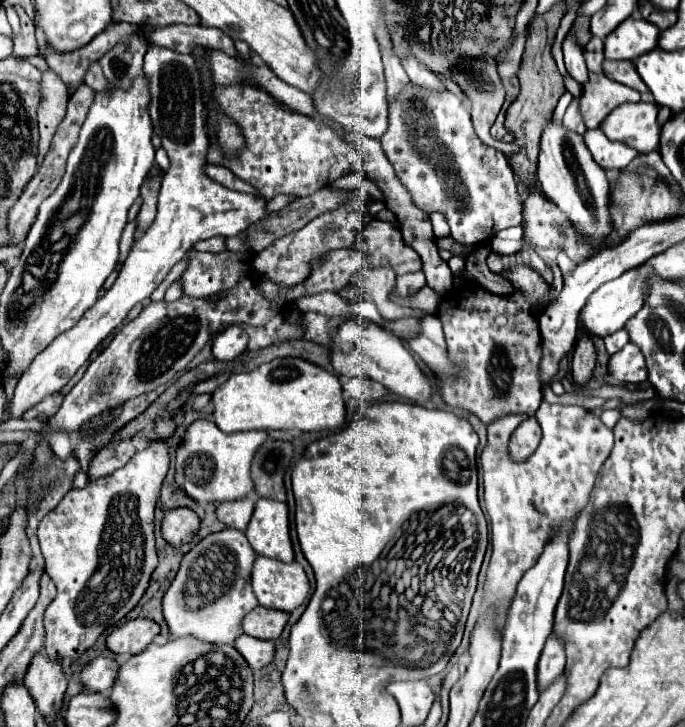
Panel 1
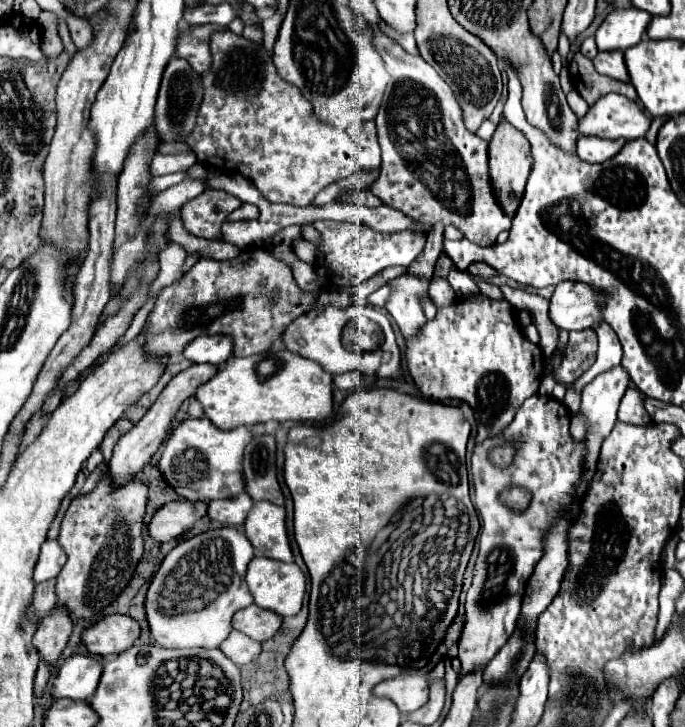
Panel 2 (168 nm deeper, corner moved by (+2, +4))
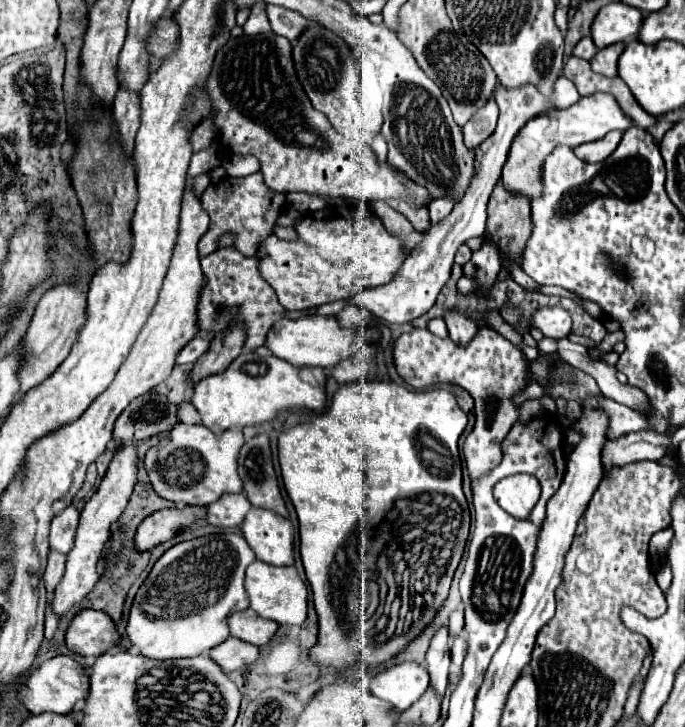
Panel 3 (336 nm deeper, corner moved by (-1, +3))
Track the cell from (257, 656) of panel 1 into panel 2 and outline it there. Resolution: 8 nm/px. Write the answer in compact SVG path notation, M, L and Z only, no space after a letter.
M231 631L231 635L221 643L219 649L237 665L247 665L259 657L261 643L247 639L247 635L243 635L241 631Z

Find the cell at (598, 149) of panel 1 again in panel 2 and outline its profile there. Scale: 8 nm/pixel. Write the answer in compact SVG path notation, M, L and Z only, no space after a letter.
M583 135L577 141L577 155L587 163L603 163L613 159L625 143L625 139L599 139L593 135Z

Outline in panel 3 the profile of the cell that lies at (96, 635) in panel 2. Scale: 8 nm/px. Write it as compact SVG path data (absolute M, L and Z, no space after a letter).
M80 610L68 624L64 642L68 650L80 656L100 656L112 646L118 646L118 632L110 616L98 610Z

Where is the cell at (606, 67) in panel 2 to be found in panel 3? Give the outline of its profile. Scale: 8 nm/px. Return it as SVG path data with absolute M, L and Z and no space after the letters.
M624 42L606 46L598 52L598 56L594 56L594 60L590 60L590 66L594 72L602 74L602 76L618 76L618 58L624 50Z

